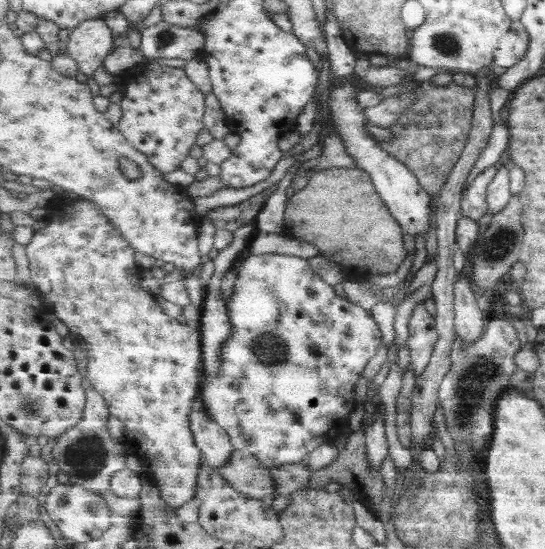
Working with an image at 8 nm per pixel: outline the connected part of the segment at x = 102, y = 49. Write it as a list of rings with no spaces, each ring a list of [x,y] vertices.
[[[90,19],[81,22],[71,31],[67,40],[66,52],[78,63],[79,70],[84,76],[92,77],[94,72],[103,66],[105,58],[115,47],[115,35],[104,19]]]

